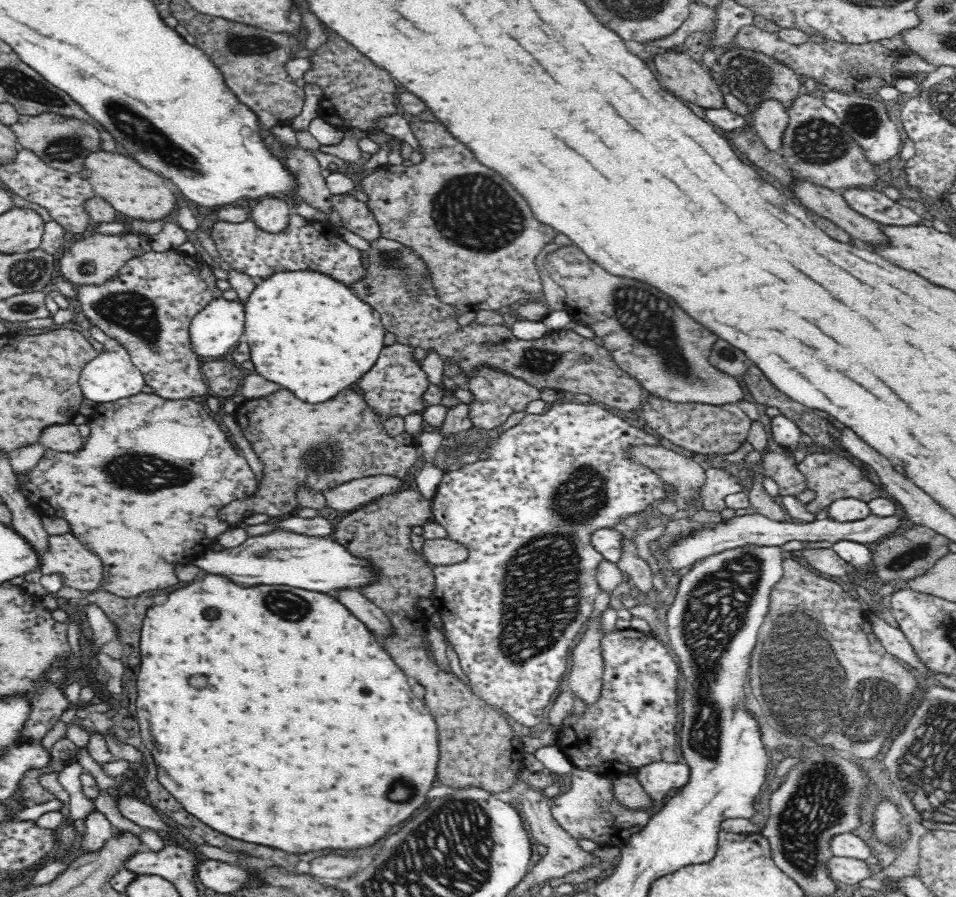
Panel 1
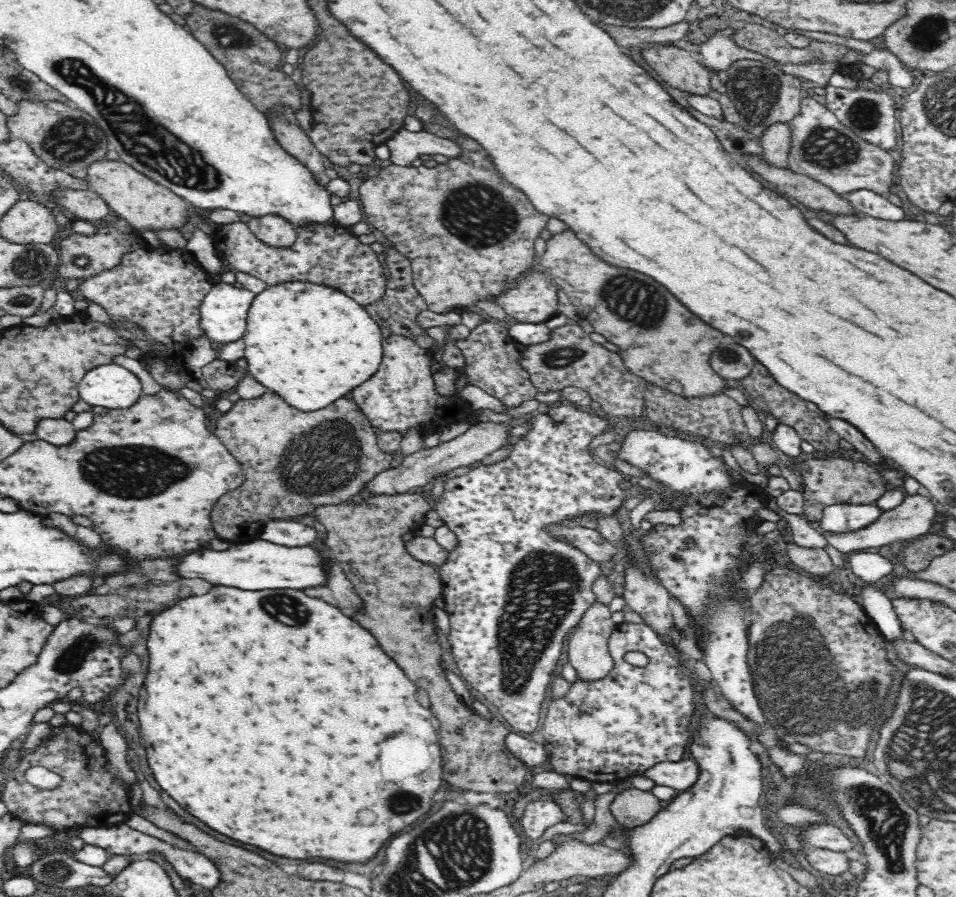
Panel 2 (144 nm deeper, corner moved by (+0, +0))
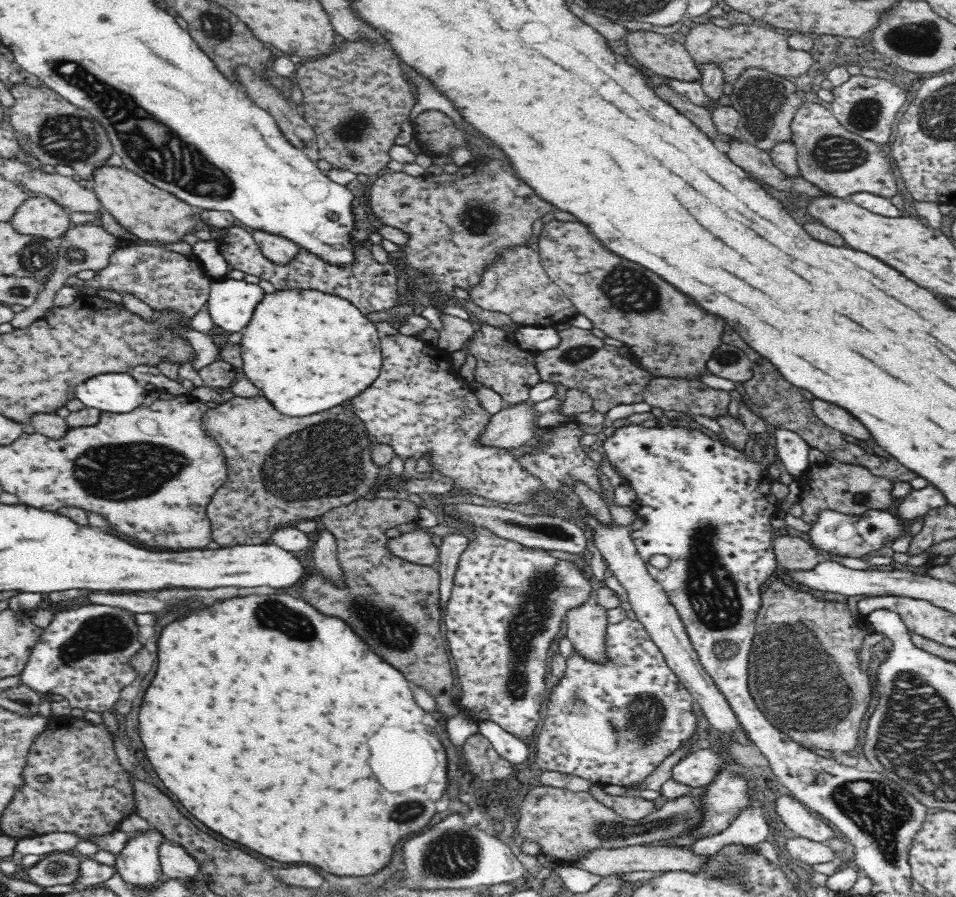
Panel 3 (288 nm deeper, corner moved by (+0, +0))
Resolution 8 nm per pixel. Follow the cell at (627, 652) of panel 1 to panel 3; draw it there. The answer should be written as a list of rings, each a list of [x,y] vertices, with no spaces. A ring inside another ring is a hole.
[[[622,620],[608,626],[608,656],[610,664],[594,666],[572,654],[566,668],[566,678],[552,690],[546,704],[546,716],[542,730],[538,732],[536,762],[542,772],[564,772],[578,776],[592,786],[632,786],[646,780],[668,756],[688,744],[696,730],[694,696],[680,684],[666,656],[646,632],[644,624],[634,620]]]

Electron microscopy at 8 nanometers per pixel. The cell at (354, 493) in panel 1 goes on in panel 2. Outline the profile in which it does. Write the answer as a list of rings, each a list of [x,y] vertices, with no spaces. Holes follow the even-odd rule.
[[[478,422],[474,426],[470,424],[470,430],[456,436],[454,440],[442,442],[434,448],[424,448],[420,452],[414,452],[414,454],[406,456],[406,460],[400,468],[392,468],[392,470],[386,470],[382,474],[370,478],[368,482],[364,482],[360,486],[360,490],[356,494],[362,494],[366,498],[370,498],[370,496],[400,496],[400,494],[410,492],[416,486],[426,486],[432,478],[436,480],[440,474],[448,474],[454,468],[472,466],[474,462],[482,462],[486,456],[500,450],[510,440],[510,438],[506,438],[508,430],[512,430],[512,428],[510,426],[494,426],[494,424],[478,424]]]

